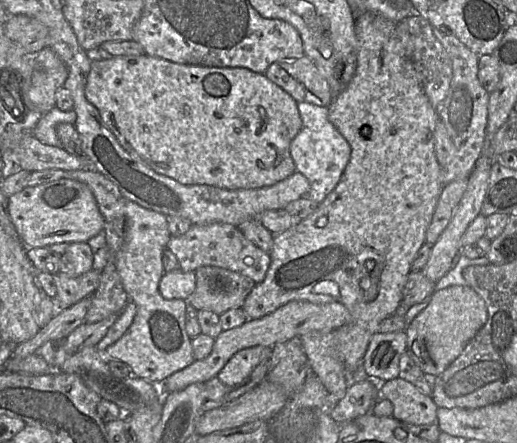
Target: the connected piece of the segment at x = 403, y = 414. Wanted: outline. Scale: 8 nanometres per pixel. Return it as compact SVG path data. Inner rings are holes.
M397 377L380 382L379 394L380 398L388 399L392 403L392 417L403 424L437 424L438 406L431 396L423 394L409 381Z

